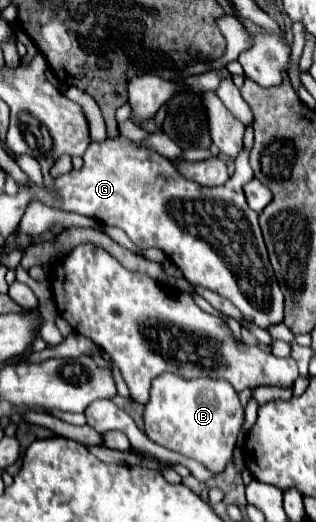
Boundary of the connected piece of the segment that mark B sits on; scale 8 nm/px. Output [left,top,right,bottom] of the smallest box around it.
[143,374,245,474]

